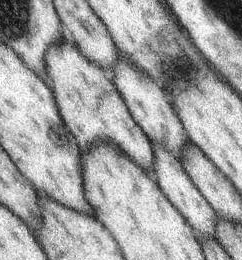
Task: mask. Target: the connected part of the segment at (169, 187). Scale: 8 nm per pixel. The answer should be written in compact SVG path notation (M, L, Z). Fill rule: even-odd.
M152 143L153 148L153 175L159 188L166 195L166 198L174 205L174 208L186 219L186 222L193 228L196 237L215 239L215 226L217 218L215 210L202 196L197 186L186 174L181 160L171 152L168 152L161 144Z

